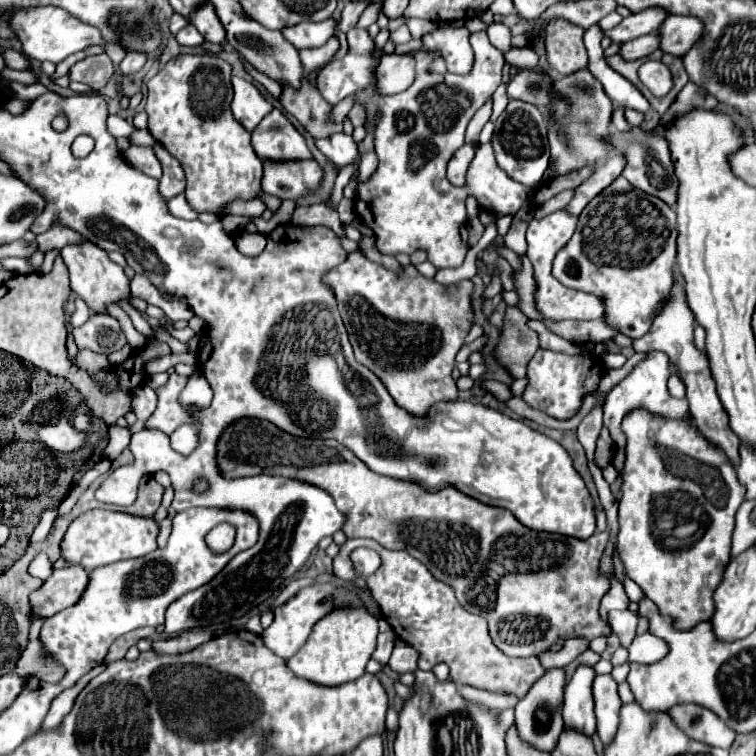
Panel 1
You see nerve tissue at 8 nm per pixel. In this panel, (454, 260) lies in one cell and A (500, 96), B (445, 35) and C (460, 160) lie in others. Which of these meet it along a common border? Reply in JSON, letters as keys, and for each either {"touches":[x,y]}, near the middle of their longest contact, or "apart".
{"A":{"touches":[496,89]},"B":{"touches":[470,69]},"C":{"touches":[446,169]}}

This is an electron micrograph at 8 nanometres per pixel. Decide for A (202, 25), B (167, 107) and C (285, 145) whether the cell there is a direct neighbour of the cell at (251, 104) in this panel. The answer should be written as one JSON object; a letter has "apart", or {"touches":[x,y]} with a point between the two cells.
{"A":"apart","B":{"touches":[231,108]},"C":{"touches":[261,120]}}

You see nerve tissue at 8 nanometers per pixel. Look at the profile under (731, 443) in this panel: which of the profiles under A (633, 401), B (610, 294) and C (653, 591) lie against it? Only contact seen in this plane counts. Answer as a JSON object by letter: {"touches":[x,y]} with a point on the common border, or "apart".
{"A":{"touches":[662,352]},"B":{"touches":[668,296]},"C":{"touches":[713,443]}}

